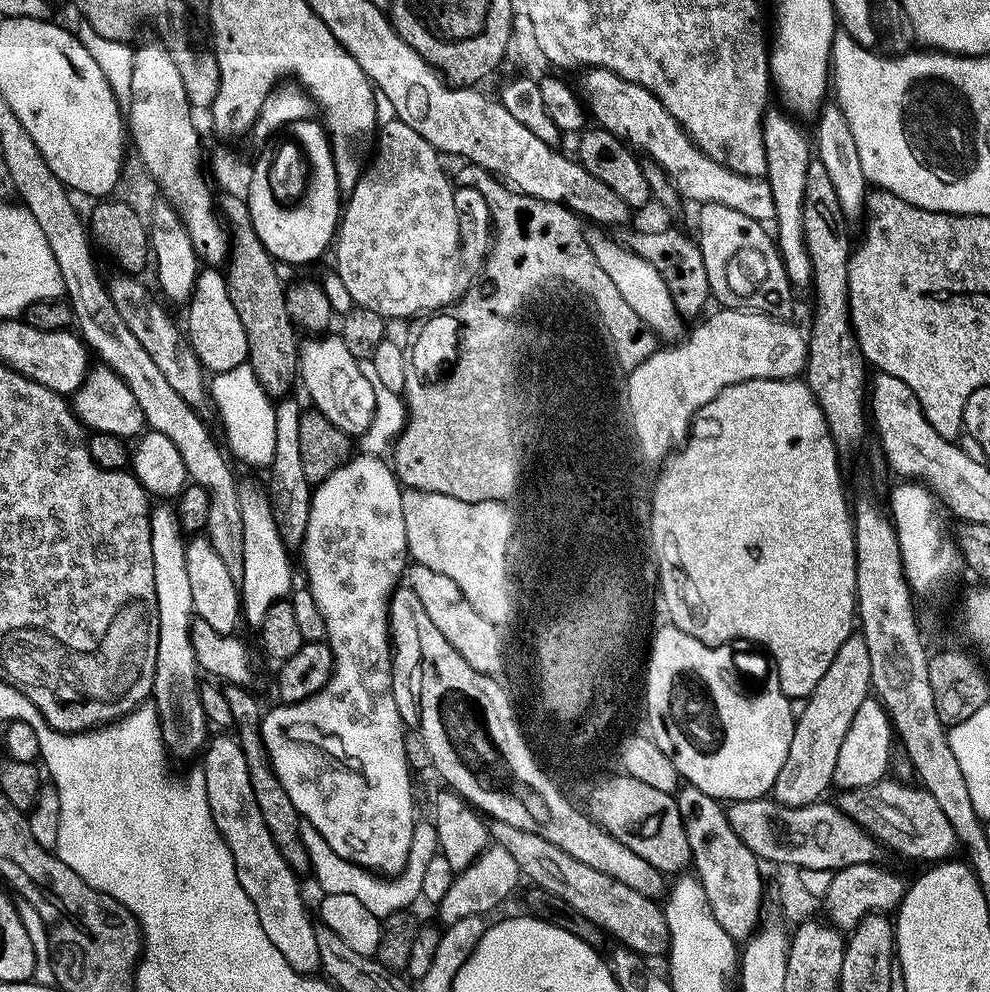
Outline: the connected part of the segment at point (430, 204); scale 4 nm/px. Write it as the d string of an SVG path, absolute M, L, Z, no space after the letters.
M434 149L433 152L390 152L390 162L392 162L392 176L371 176L365 174L361 176L358 187L347 197L348 209L342 212L342 219L339 221L339 232L334 241L334 253L336 252L335 275L342 278L346 290L350 290L350 298L357 309L365 312L373 312L384 317L385 321L392 320L412 320L415 316L428 318L433 314L439 314L451 309L459 304L465 295L469 293L470 279L468 272L464 269L464 258L466 251L461 244L458 213L455 209L454 198L456 188L448 181L448 176L444 173L444 161L441 152Z

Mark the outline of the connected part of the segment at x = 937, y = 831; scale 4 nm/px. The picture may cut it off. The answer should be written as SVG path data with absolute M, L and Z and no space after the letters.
M885 780L874 787L859 788L857 791L844 792L841 800L838 800L838 807L855 821L861 828L868 831L881 845L887 849L892 848L900 856L905 856L908 860L932 860L928 862L948 862L956 850L959 851L960 845L956 832L946 814L942 811L942 806L923 787L915 786L912 788L898 782Z

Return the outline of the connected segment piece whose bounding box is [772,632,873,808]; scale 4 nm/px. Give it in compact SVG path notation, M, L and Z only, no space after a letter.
M854 632L838 652L830 669L818 686L812 691L805 703L804 712L801 711L795 728L794 740L790 746L790 755L786 760L786 766L778 776L772 791L773 801L784 808L802 808L821 801L828 788L833 785L834 770L837 769L838 753L842 748L842 742L849 732L858 710L864 705L872 694L873 670L870 663L870 650L864 640L863 633Z

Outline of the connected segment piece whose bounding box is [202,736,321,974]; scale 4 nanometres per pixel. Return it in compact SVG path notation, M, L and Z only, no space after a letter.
M224 736L220 738L213 737L209 741L203 760L205 784L203 784L203 787L207 794L207 800L210 802L211 816L232 851L237 868L238 882L242 882L242 890L246 890L250 902L254 902L254 910L258 910L262 930L266 930L266 938L270 938L270 942L274 942L278 954L282 954L282 958L286 958L286 962L290 962L290 966L296 972L319 973L321 962L316 938L317 929L315 925L312 926L312 922L308 918L308 908L304 905L303 894L300 893L301 877L287 864L286 858L279 852L279 848L267 828L264 816L262 816L258 802L256 802L249 766L240 743L232 736L230 738Z

